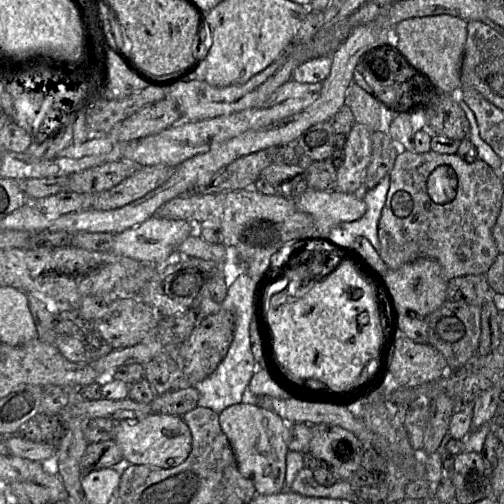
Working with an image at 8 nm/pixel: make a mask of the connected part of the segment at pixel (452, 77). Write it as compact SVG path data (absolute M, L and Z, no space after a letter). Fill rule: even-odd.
M442 14L400 21L393 28L392 42L408 62L426 74L443 94L456 95L460 90L466 39L467 22Z

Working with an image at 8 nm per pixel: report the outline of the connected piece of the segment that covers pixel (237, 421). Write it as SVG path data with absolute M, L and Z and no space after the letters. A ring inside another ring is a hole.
M248 397L248 401L226 408L219 413L219 423L232 447L241 475L252 481L257 494L273 495L284 490L289 423L260 407L256 399Z

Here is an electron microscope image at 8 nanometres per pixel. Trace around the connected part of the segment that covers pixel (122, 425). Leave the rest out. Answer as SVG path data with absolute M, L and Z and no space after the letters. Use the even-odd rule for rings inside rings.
M151 413L142 419L116 421L114 440L119 445L124 463L163 469L183 463L192 448L192 435L182 416Z

